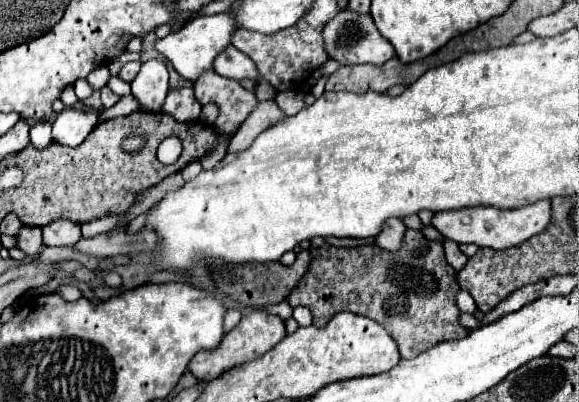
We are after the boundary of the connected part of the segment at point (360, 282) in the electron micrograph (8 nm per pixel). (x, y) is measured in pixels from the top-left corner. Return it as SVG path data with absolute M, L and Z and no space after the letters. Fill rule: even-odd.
M407 230L407 238L397 252L387 252L377 246L311 246L311 264L291 292L289 304L293 308L307 306L317 328L327 326L333 314L339 312L373 318L397 342L401 358L415 358L443 340L465 338L469 334L459 324L461 310L455 304L457 292L455 270L445 260L443 244L427 240L421 230Z

